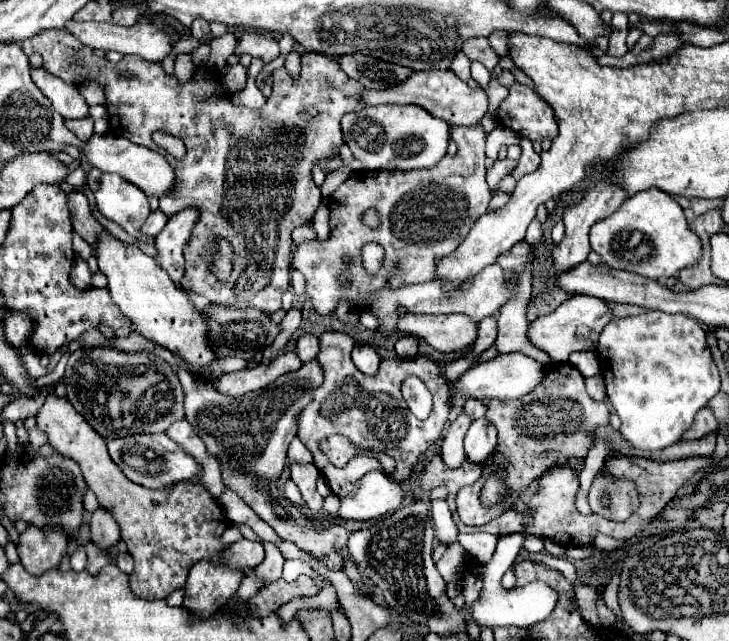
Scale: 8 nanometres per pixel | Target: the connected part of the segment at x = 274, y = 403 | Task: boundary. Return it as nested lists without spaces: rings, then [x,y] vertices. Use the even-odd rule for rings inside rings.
[[[158,346],[149,352],[164,359],[173,368],[178,368],[178,379],[184,389],[186,419],[204,441],[208,455],[218,459],[220,463],[236,461],[238,465],[242,465],[242,469],[254,473],[256,477],[264,477],[270,483],[276,483],[286,467],[286,449],[296,437],[300,413],[312,403],[314,391],[324,381],[324,369],[320,361],[314,359],[302,363],[298,371],[282,375],[264,389],[234,399],[216,393],[214,385],[208,379],[196,377],[182,369],[176,357],[164,347]]]

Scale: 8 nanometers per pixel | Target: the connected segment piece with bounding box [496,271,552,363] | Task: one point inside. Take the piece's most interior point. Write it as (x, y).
(512, 325)

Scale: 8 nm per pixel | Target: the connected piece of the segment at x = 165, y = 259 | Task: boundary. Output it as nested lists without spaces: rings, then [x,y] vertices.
[[[186,207],[172,215],[166,223],[166,227],[156,237],[156,249],[158,249],[158,263],[166,269],[170,279],[174,283],[180,283],[184,277],[184,255],[182,249],[190,241],[192,229],[200,217],[200,209]]]

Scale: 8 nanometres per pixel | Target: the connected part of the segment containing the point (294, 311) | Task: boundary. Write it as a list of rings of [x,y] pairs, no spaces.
[[[292,308],[286,312],[286,315],[280,323],[280,333],[277,335],[274,343],[267,347],[263,352],[261,363],[268,364],[271,361],[273,352],[278,352],[283,349],[290,341],[294,331],[296,331],[302,322],[302,312],[298,308]]]

